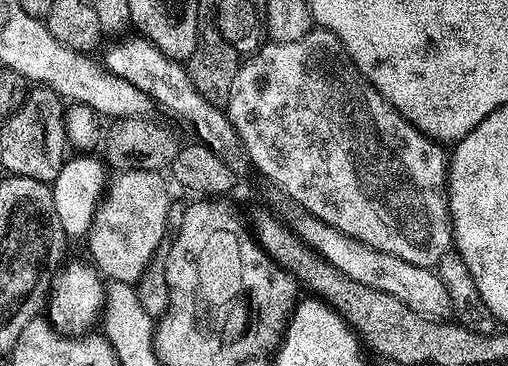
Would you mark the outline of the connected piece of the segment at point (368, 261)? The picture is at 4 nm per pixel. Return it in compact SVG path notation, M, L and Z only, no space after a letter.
M300 215L296 221L296 227L294 226L294 233L314 254L328 261L336 269L337 274L348 277L354 283L364 284L366 287L374 288L375 291L394 296L401 300L410 311L430 321L451 322L453 320L450 291L446 291L439 272L423 269L414 263L406 263L406 259L398 259L374 251L344 236L337 229L331 229L329 225L321 225L315 217Z

